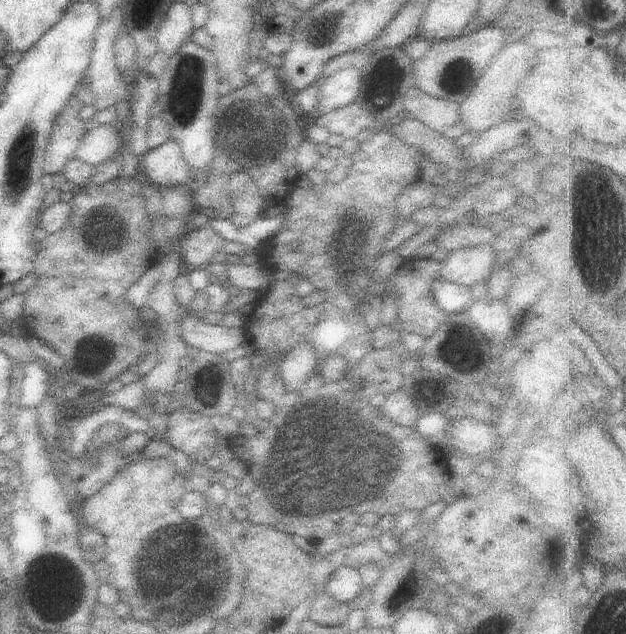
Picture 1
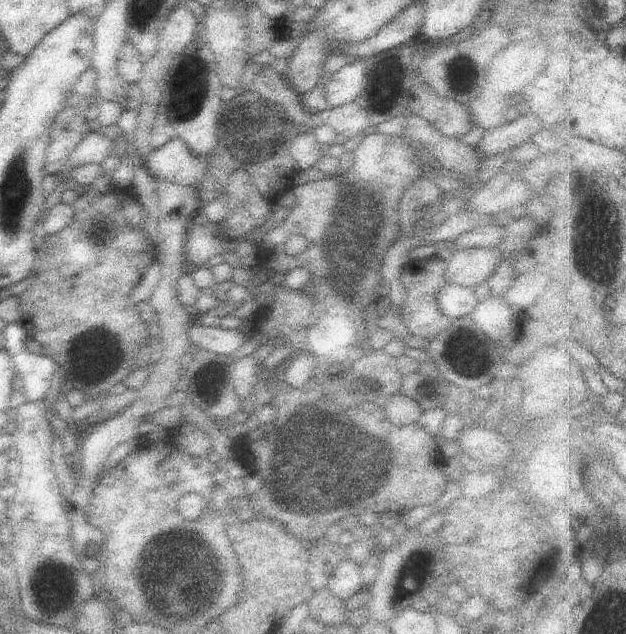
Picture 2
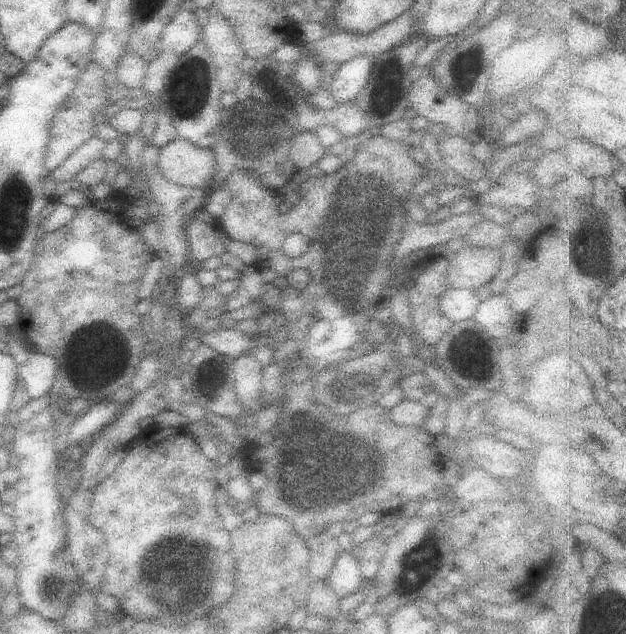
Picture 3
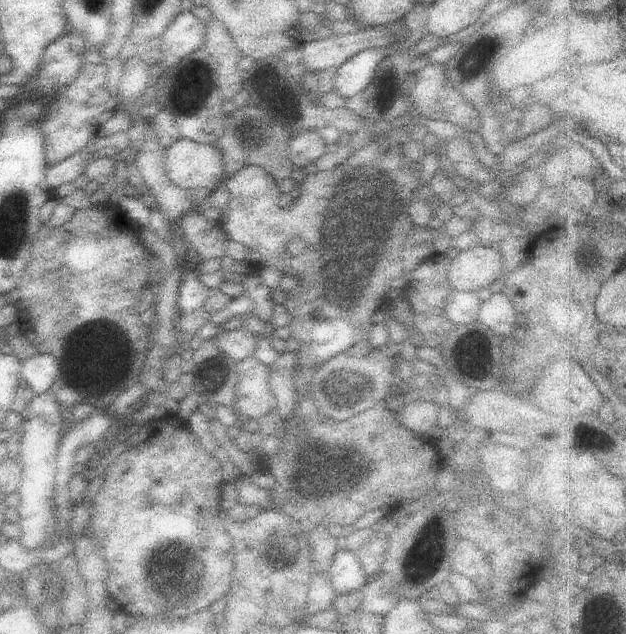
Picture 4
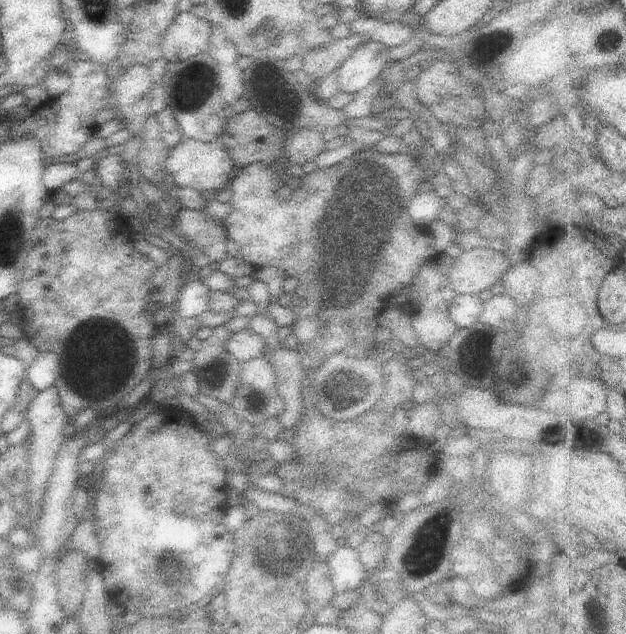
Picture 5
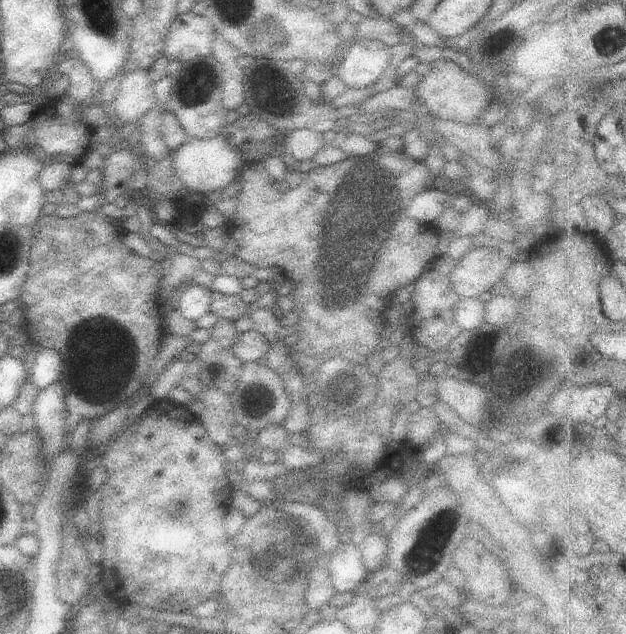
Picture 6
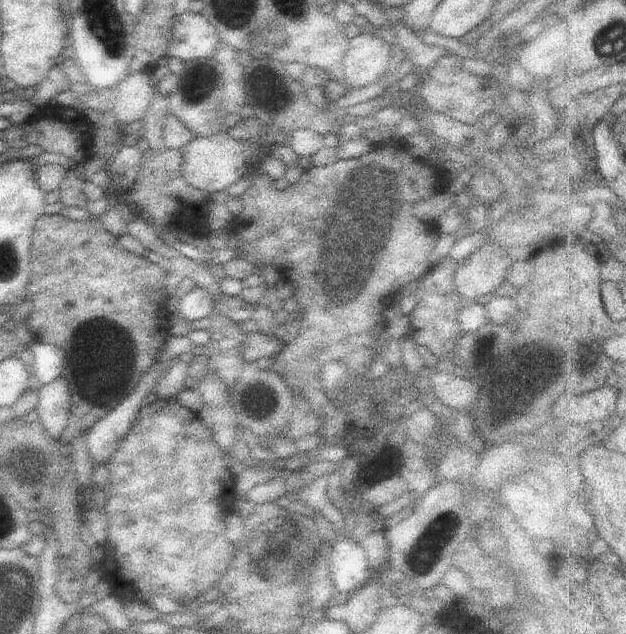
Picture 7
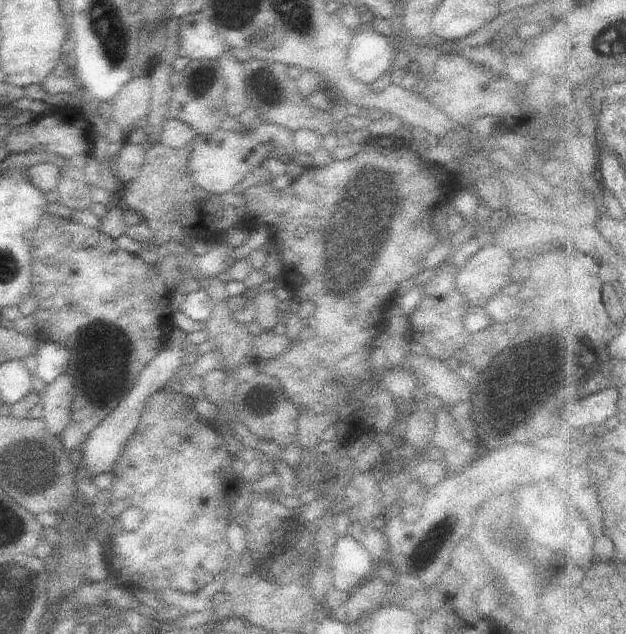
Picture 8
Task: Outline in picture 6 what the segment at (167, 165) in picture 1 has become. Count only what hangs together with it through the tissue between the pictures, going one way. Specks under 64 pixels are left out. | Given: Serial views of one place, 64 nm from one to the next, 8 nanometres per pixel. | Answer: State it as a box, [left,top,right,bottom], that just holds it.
[172,136,245,195]

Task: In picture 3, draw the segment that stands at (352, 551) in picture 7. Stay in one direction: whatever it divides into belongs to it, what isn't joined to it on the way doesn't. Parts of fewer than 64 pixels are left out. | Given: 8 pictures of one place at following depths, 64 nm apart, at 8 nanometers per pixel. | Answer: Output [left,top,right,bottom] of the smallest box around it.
[329,552,361,598]

